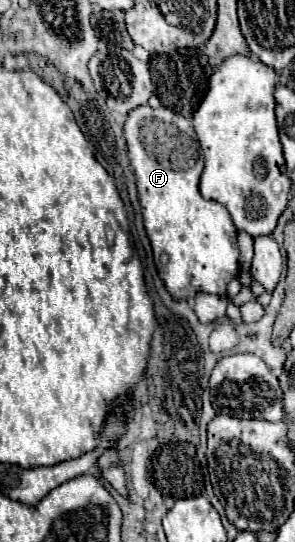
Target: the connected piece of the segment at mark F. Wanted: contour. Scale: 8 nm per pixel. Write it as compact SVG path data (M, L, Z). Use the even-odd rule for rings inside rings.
M150 105L130 111L124 123L124 137L128 143L128 159L136 173L136 187L144 215L144 227L154 249L154 263L174 299L194 299L202 289L206 293L224 295L226 285L238 277L238 243L230 213L218 201L208 201L198 191L198 181L204 169L204 155L190 119L166 109L152 109Z

